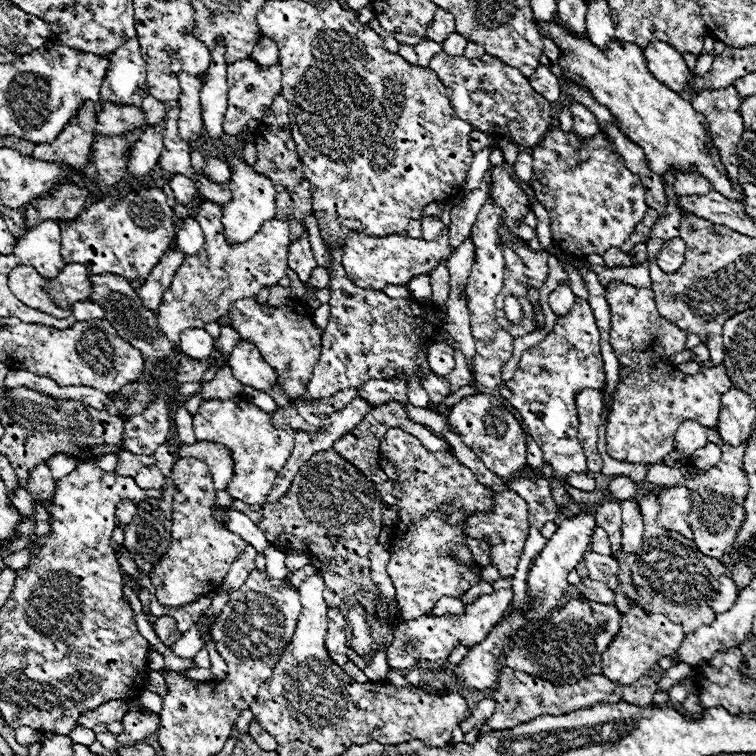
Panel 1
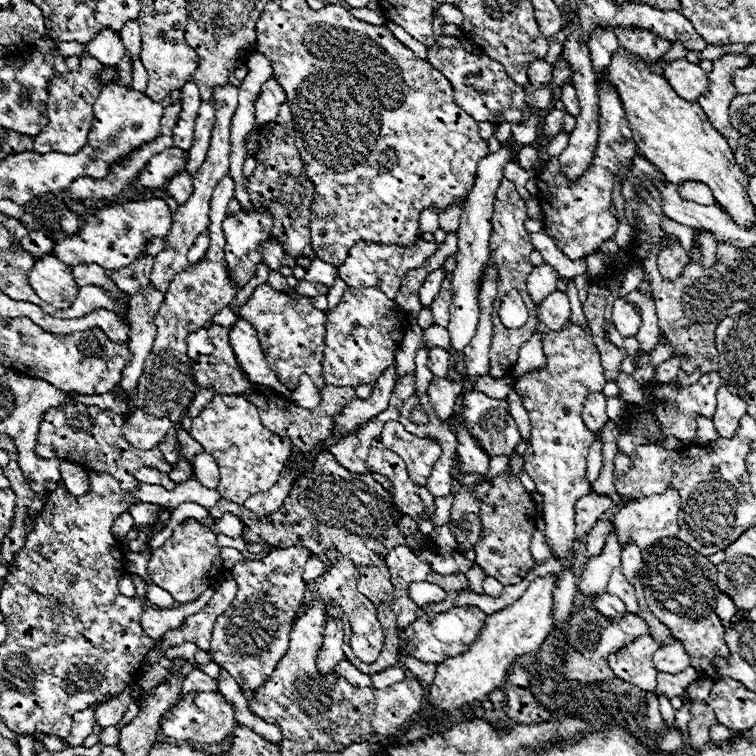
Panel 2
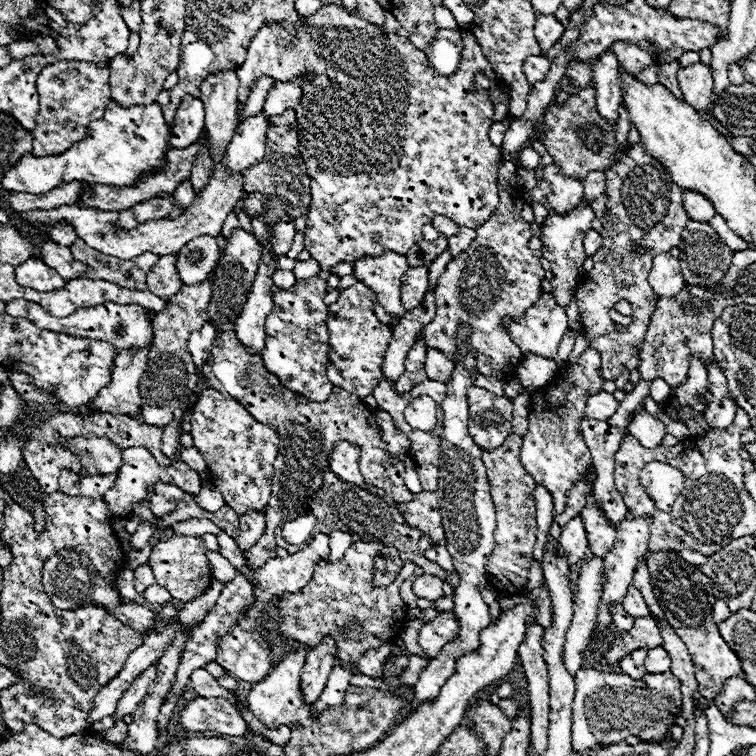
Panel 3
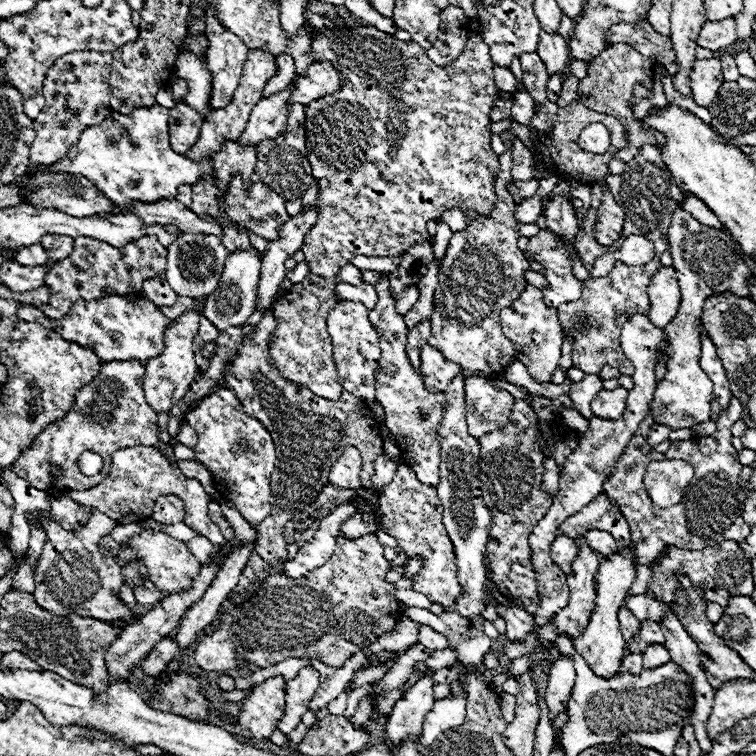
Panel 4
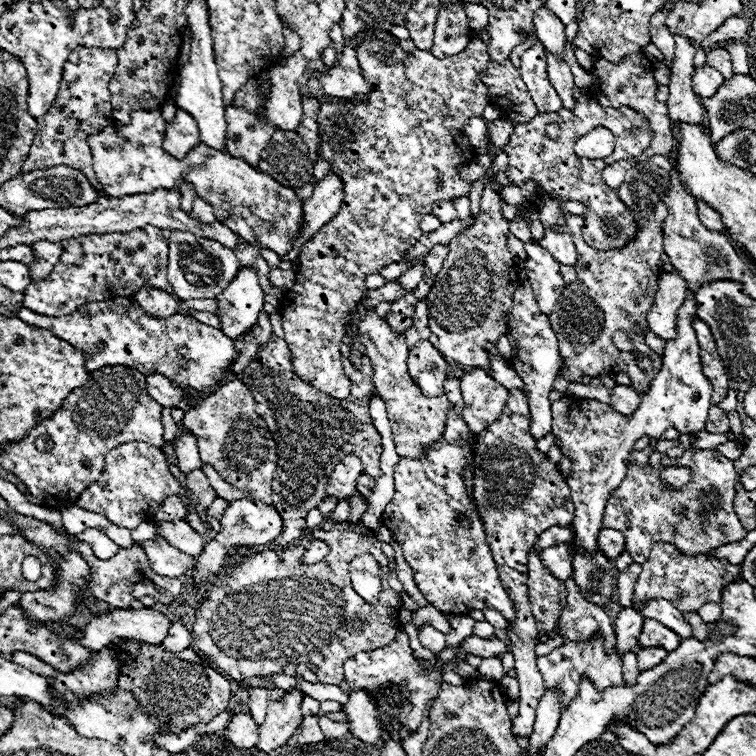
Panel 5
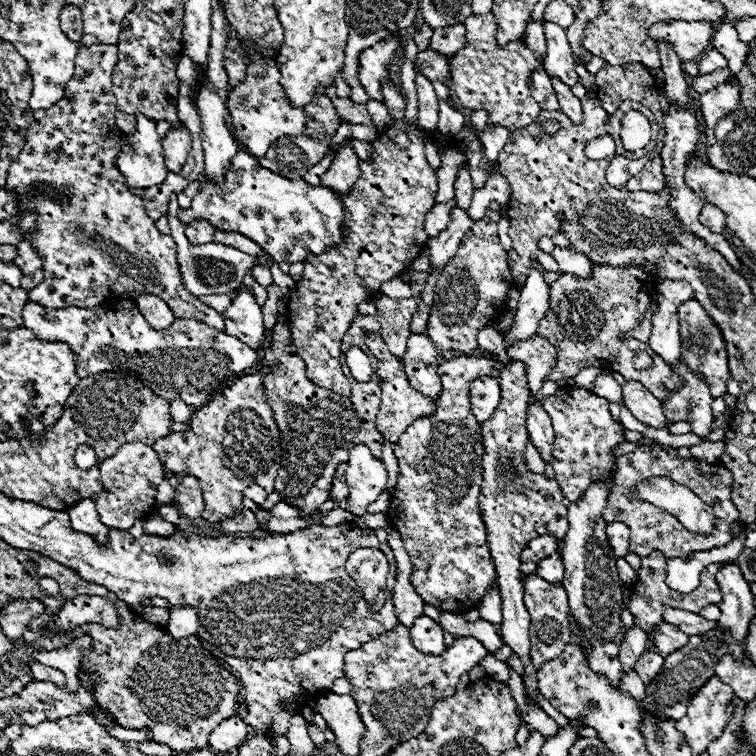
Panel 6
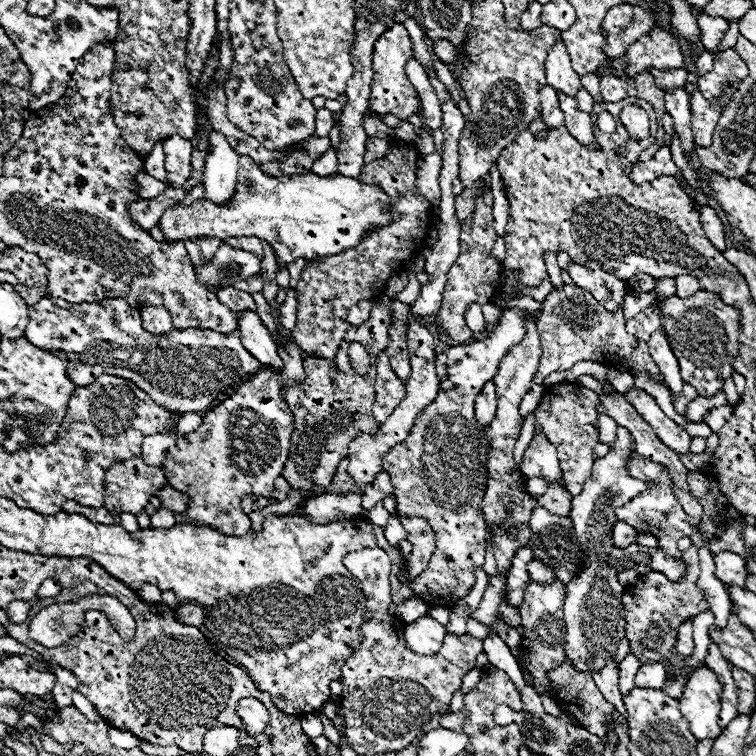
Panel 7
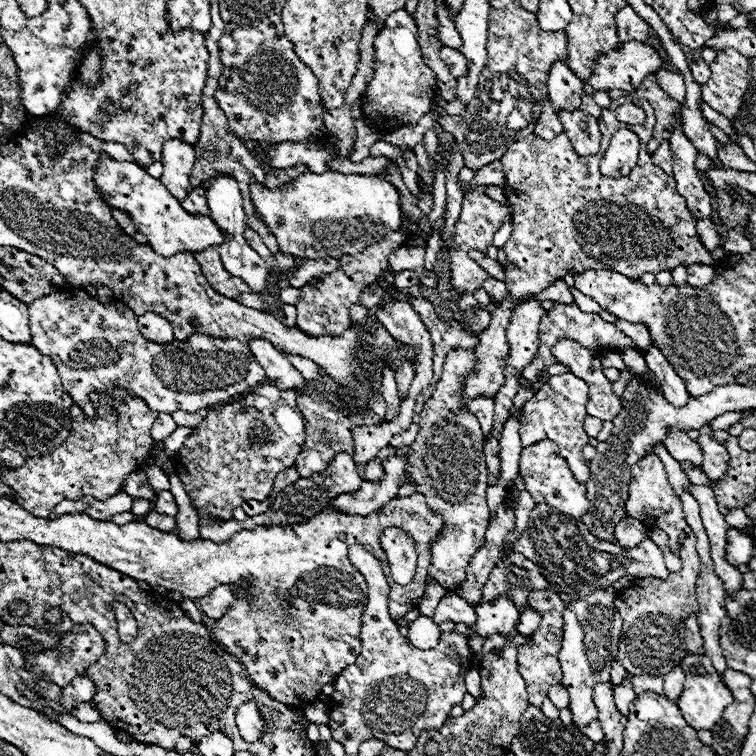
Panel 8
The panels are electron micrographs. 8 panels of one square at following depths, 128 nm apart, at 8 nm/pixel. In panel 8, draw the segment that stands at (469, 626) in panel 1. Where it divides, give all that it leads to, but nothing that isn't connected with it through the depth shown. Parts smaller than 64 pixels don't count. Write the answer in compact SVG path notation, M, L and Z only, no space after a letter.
M418 616L408 626L408 640L420 650L432 650L440 640L440 628L430 616Z

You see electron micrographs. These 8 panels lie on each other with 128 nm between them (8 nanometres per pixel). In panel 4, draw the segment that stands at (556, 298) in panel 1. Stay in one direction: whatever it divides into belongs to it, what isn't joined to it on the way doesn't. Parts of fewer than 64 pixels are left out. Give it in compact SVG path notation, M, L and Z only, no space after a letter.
M528 286L520 298L500 312L500 326L506 338L516 346L516 358L528 368L536 382L550 382L552 372L560 362L560 348L564 340L564 330L558 318L556 308L548 308L544 304L544 296L538 288Z

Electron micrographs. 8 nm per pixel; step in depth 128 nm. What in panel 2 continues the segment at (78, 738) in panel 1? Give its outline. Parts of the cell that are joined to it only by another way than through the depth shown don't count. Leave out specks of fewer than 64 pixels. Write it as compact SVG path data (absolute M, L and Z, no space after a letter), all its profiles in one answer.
M111 726L105 729L102 729L98 734L99 741L105 746L117 745L119 741L120 731L118 727Z

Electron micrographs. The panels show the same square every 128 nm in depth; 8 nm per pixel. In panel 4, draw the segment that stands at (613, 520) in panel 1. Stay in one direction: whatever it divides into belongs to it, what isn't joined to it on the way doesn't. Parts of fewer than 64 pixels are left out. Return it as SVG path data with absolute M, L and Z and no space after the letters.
M562 654L550 668L550 680L548 680L548 690L546 690L546 704L550 710L550 718L554 718L568 704L574 678L576 678L574 660Z

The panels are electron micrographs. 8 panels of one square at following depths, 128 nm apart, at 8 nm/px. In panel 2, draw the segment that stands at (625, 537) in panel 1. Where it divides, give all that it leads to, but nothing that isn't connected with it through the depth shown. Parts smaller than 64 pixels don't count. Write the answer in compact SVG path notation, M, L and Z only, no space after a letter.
M628 542L622 550L622 564L620 564L620 570L628 578L628 582L632 582L632 578L638 574L640 564L642 564L640 548L634 542Z

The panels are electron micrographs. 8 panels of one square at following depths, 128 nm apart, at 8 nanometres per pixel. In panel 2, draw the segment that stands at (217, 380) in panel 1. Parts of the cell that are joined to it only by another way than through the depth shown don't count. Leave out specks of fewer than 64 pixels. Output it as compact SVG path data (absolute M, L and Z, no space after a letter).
M200 388L198 392L196 392L196 396L194 396L194 400L190 402L190 406L188 406L188 416L196 416L196 414L200 414L200 410L204 410L204 406L212 400L212 396L214 396L216 392L212 390L212 388Z

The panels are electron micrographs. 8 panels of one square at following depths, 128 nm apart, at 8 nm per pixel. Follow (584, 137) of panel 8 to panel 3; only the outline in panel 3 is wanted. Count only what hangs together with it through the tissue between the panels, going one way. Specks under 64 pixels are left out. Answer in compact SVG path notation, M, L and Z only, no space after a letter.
M536 12L536 40L540 42L542 54L546 54L564 34L562 22L554 14Z

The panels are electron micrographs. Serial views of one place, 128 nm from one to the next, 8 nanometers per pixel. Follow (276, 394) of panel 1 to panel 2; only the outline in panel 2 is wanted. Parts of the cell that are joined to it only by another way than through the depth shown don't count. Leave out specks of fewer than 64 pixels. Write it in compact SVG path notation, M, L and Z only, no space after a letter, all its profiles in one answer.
M238 320L234 324L234 328L230 330L230 346L236 352L238 366L248 376L248 380L252 380L262 392L272 390L290 398L290 390L286 390L276 378L276 374L270 370L256 330L248 322Z

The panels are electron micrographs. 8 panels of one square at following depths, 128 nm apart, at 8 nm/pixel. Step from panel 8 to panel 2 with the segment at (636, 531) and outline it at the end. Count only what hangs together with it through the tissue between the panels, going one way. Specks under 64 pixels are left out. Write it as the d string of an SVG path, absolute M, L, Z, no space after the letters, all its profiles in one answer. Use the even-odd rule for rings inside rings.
M596 436L596 440L592 442L590 456L588 456L588 480L590 482L596 480L596 476L602 470L602 464L604 464L604 458L602 458L602 440ZM598 520L596 526L588 532L586 536L586 554L588 556L598 556L604 548L604 542L606 542L606 536L610 534L610 522L608 520Z

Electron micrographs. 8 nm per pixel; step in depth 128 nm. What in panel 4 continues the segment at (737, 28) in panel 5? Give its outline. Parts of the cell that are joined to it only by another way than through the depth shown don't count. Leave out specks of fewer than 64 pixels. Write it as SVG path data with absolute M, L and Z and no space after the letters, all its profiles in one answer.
M732 18L718 20L718 22L706 22L696 38L698 46L708 48L712 52L720 52L734 42L736 42L736 24Z

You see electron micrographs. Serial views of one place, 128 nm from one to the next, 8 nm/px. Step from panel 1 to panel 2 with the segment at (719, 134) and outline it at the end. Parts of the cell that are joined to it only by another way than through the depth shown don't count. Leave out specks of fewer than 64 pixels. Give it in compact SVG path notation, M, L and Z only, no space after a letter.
M724 54L720 60L714 60L712 72L708 72L708 90L698 98L698 104L706 110L710 124L726 138L730 150L734 152L740 140L740 132L732 126L728 118L728 106L738 94L734 88L734 72L750 64L750 56L744 54Z

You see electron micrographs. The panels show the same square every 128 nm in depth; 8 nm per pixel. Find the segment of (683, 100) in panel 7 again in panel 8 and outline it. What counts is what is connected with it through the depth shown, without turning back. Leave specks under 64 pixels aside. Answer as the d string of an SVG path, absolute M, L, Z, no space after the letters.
M678 120L672 122L670 150L672 150L672 158L674 158L672 168L674 168L674 180L676 180L678 194L684 196L688 210L694 218L708 218L712 214L712 206L710 206L712 198L706 192L706 188L694 168L694 158L696 158L698 150L684 136L682 122L678 122Z

